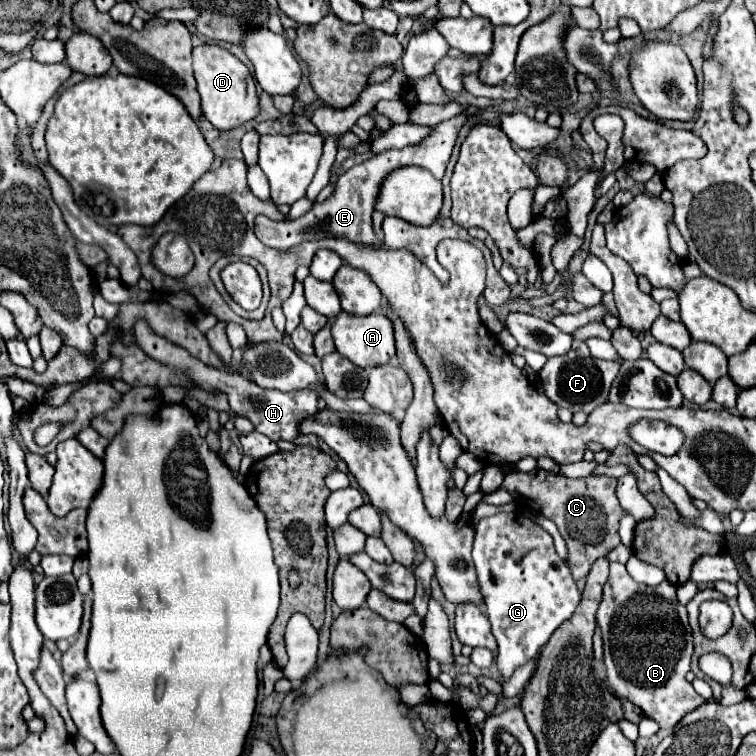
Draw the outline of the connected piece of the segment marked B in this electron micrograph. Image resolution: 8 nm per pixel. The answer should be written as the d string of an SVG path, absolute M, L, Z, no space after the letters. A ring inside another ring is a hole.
M613 562L609 578L603 586L603 600L597 610L597 624L603 632L605 646L605 666L607 666L607 684L609 688L639 706L645 716L653 718L661 728L673 728L689 710L701 706L705 698L701 698L691 682L687 682L685 674L691 670L693 656L693 630L687 620L687 610L677 604L677 588L667 580L659 586L651 588L635 582L623 564Z

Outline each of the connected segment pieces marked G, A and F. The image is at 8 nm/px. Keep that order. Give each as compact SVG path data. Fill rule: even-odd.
M501 512L477 522L473 562L485 614L499 644L497 668L501 680L509 680L519 666L537 658L541 646L573 614L581 594L569 566L557 556L553 538L517 512Z
M341 312L333 322L333 340L335 340L337 352L361 368L389 364L395 358L393 322L383 312L375 312L369 316L353 316L353 314Z
M575 340L575 344L571 346L571 350L567 354L553 356L545 362L545 366L539 372L539 382L545 388L545 396L559 408L591 414L597 406L601 406L609 400L609 388L611 388L617 372L619 372L617 362L593 358L589 354L587 344Z

